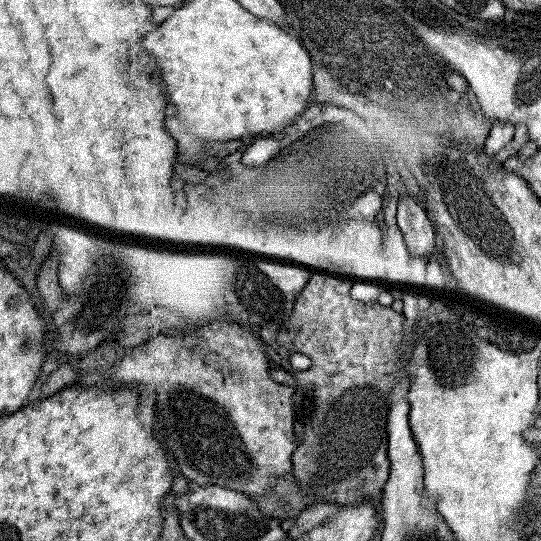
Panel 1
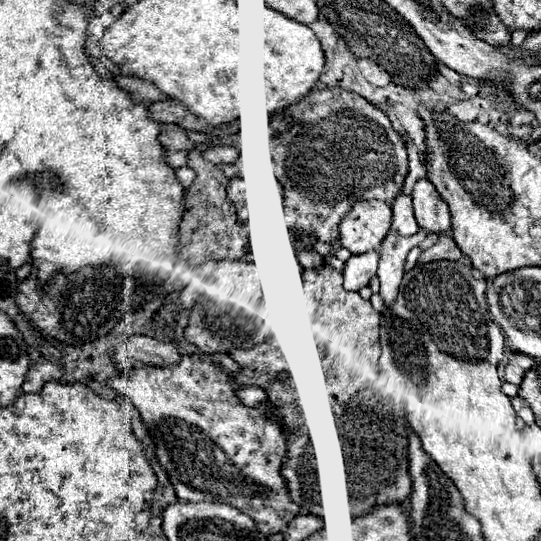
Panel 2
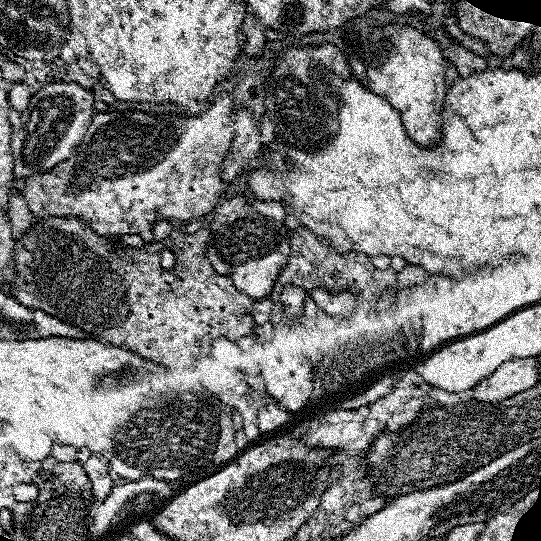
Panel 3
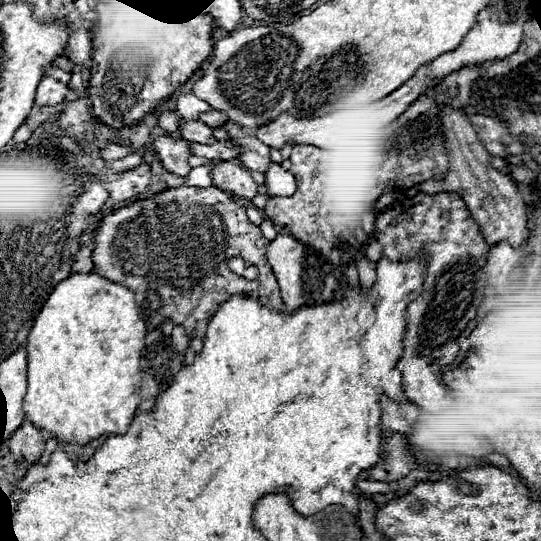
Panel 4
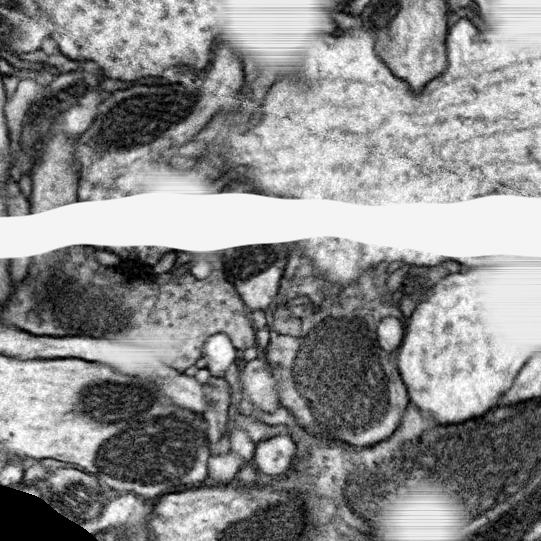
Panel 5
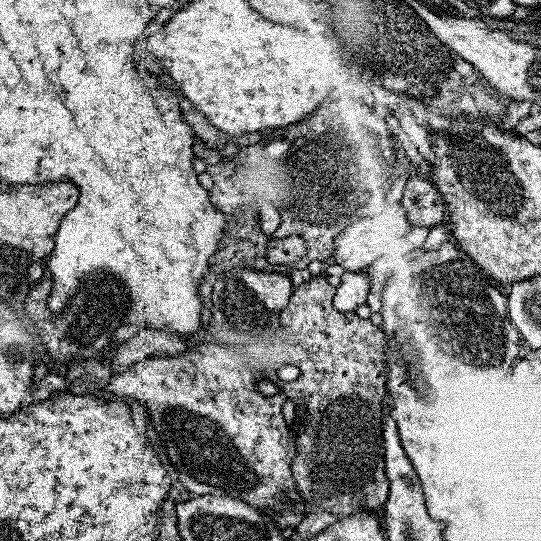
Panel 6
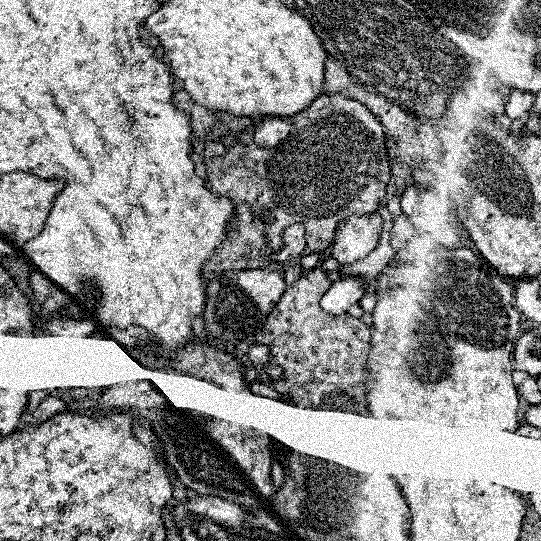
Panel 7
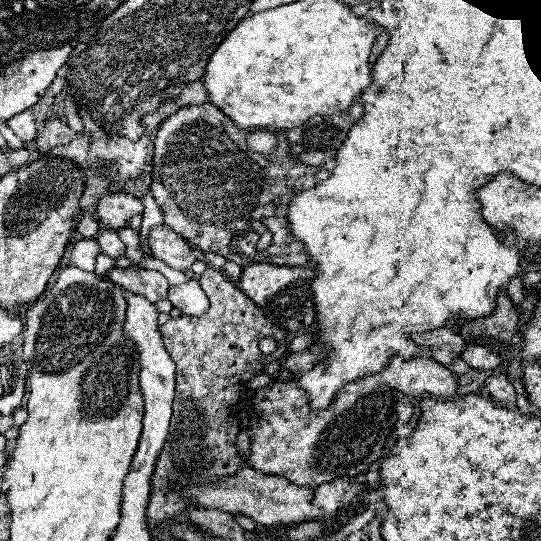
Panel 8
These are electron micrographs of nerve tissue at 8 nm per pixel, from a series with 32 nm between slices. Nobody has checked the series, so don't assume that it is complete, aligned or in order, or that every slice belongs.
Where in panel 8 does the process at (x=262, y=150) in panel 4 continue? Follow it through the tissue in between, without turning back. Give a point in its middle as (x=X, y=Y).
(x=152, y=285)

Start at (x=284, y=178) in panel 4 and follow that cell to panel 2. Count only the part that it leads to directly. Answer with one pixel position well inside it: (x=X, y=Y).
(x=359, y=270)

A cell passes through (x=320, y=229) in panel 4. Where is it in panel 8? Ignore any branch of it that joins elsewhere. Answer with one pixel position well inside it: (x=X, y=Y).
(x=215, y=355)

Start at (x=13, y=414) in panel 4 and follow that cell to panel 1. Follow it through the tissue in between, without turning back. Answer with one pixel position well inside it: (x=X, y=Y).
(x=260, y=1)

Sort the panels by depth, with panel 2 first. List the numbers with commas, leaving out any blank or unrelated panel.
2, 3, 6, 1, 7, 5, 8, 4

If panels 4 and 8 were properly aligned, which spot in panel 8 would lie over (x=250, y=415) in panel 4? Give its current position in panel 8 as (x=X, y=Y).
(x=397, y=206)

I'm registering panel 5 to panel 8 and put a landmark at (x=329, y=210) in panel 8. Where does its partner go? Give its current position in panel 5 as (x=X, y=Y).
(x=349, y=252)

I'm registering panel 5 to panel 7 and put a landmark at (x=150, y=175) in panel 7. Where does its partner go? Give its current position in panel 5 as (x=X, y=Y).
(x=396, y=175)

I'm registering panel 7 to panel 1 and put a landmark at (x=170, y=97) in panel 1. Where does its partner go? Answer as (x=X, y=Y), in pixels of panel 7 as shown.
(x=176, y=72)

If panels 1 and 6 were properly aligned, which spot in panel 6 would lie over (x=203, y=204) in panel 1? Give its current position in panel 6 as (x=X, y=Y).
(x=229, y=184)

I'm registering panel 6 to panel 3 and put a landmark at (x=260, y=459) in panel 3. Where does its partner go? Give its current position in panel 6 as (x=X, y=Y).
(x=455, y=190)

